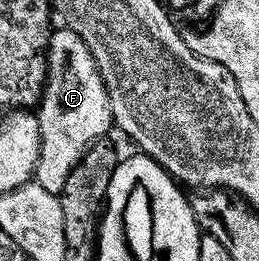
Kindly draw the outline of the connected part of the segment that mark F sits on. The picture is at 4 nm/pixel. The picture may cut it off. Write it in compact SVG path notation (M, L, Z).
M54 30L49 37L49 49L47 52L47 82L45 93L41 96L41 102L35 111L37 130L41 132L41 156L37 159L35 182L43 185L47 193L60 196L65 187L65 182L75 165L85 156L85 152L94 143L104 140L109 131L109 126L114 126L113 101L111 91L105 88L101 80L101 71L97 68L97 59L92 55L90 44L77 34L76 30Z

